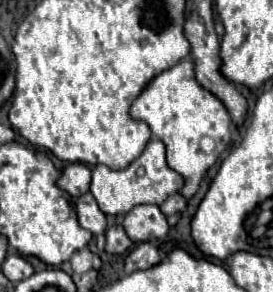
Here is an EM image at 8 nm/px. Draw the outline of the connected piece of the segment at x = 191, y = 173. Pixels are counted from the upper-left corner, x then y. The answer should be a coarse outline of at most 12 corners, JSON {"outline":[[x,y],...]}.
{"outline":[[178,61],[130,107],[190,199],[230,145],[230,115]]}

